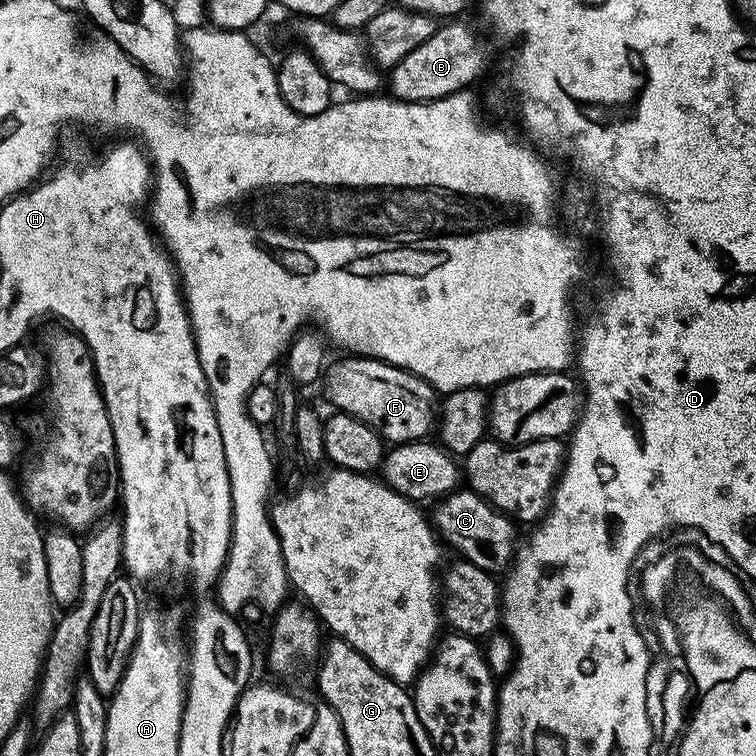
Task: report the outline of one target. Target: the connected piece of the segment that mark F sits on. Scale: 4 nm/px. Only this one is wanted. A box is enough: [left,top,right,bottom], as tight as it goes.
[322,358,438,445]

